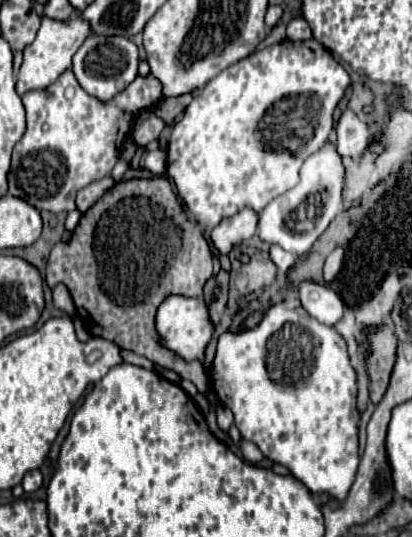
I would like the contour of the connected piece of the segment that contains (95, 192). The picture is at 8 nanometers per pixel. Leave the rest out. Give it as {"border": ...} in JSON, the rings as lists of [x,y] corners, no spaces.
{"border":[[[102,179],[102,185],[88,185],[88,187],[84,187],[84,189],[80,189],[78,191],[78,197],[76,197],[76,205],[78,205],[78,209],[84,213],[84,211],[88,211],[112,185],[108,185],[110,183],[110,179]]]}

